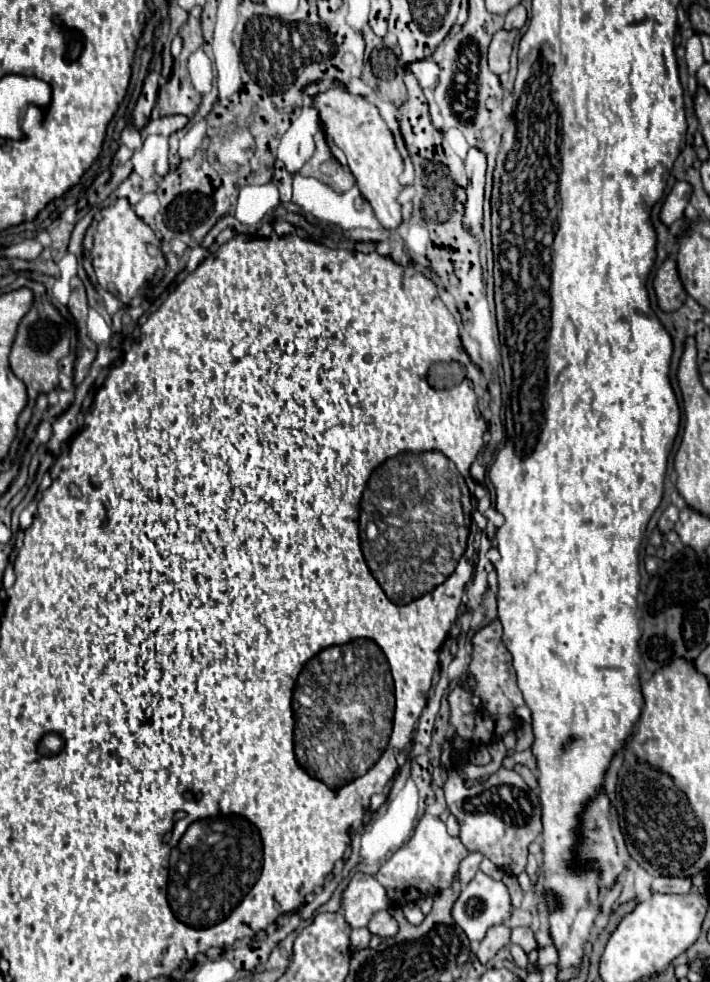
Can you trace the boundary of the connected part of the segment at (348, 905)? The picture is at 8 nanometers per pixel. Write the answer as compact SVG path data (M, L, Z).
M356 873L342 893L340 909L350 929L360 929L368 925L368 919L376 911L382 911L388 905L390 901L384 887L380 887L380 883L372 875Z

